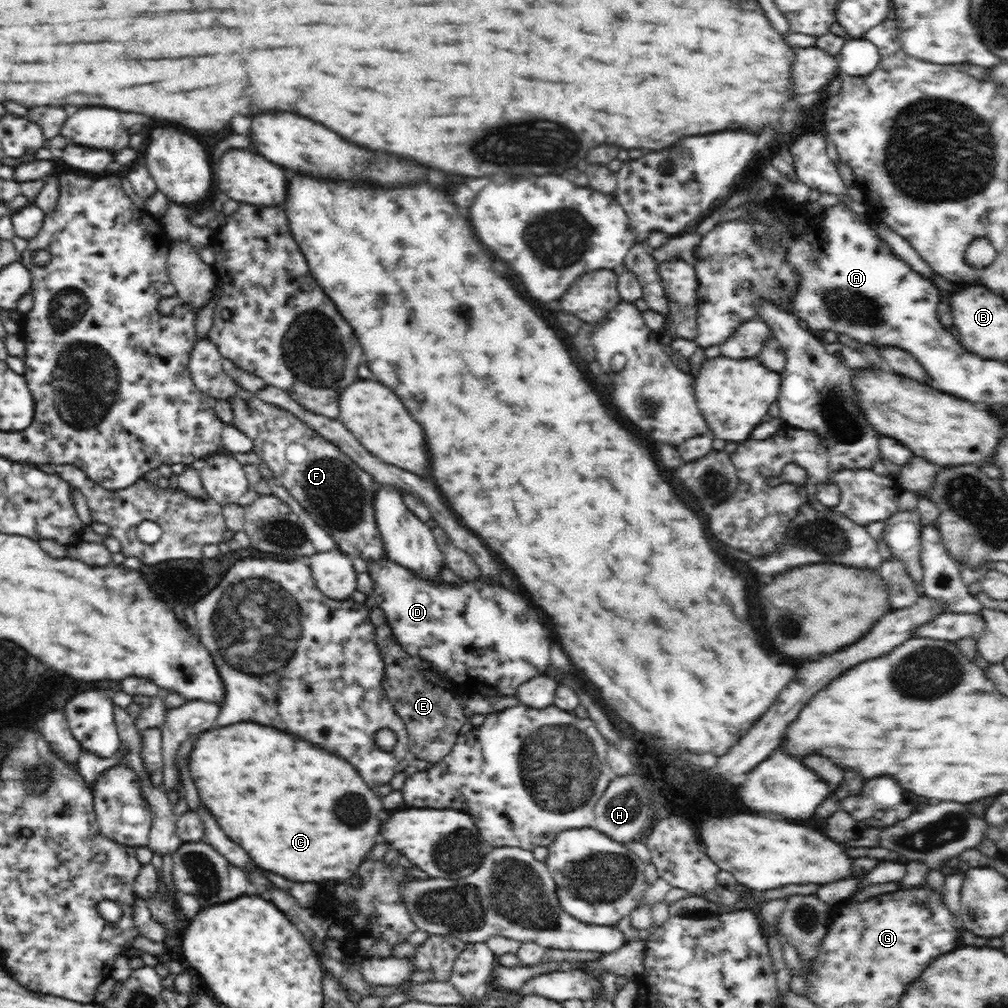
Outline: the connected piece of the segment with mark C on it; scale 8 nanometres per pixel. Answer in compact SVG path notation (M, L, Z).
M240 722L234 726L226 726L226 728L216 728L210 732L202 732L198 736L198 740L194 742L194 750L190 754L190 774L194 778L194 784L198 788L200 794L200 802L206 810L210 810L210 814L216 818L218 826L224 830L224 834L228 838L232 838L236 844L240 844L254 862L258 862L258 866L266 866L264 870L270 870L274 874L280 874L284 878L296 880L296 882L322 882L322 880L346 880L350 876L354 876L354 872L358 870L358 866L364 862L364 858L368 856L368 852L376 846L378 842L378 832L380 832L380 824L382 820L378 818L378 814L384 810L383 803L376 796L373 788L366 784L365 780L360 778L360 774L342 758L322 750L322 748L314 748L312 744L274 730L270 726L262 726L262 724L254 724L254 722Z

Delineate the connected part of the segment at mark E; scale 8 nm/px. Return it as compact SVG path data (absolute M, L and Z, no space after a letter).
M372 595L366 596L364 605L370 611L370 621L376 633L376 645L382 662L384 662L384 680L382 687L388 701L394 705L394 711L404 721L408 731L409 753L414 759L424 760L428 763L441 762L452 748L457 744L460 728L468 718L464 715L463 707L457 702L457 692L448 688L436 686L436 683L426 681L424 675L417 669L420 657L410 656L398 644L390 625L386 622L386 615L379 608Z

